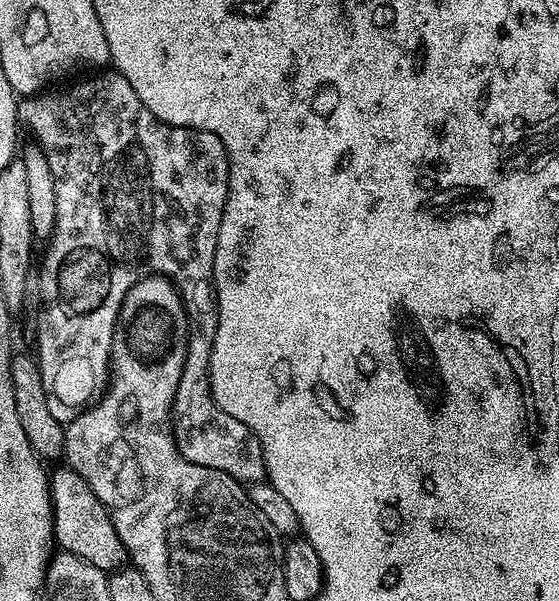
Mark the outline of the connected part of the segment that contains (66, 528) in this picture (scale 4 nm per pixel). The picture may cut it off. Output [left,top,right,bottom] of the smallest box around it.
[49,466,127,574]

